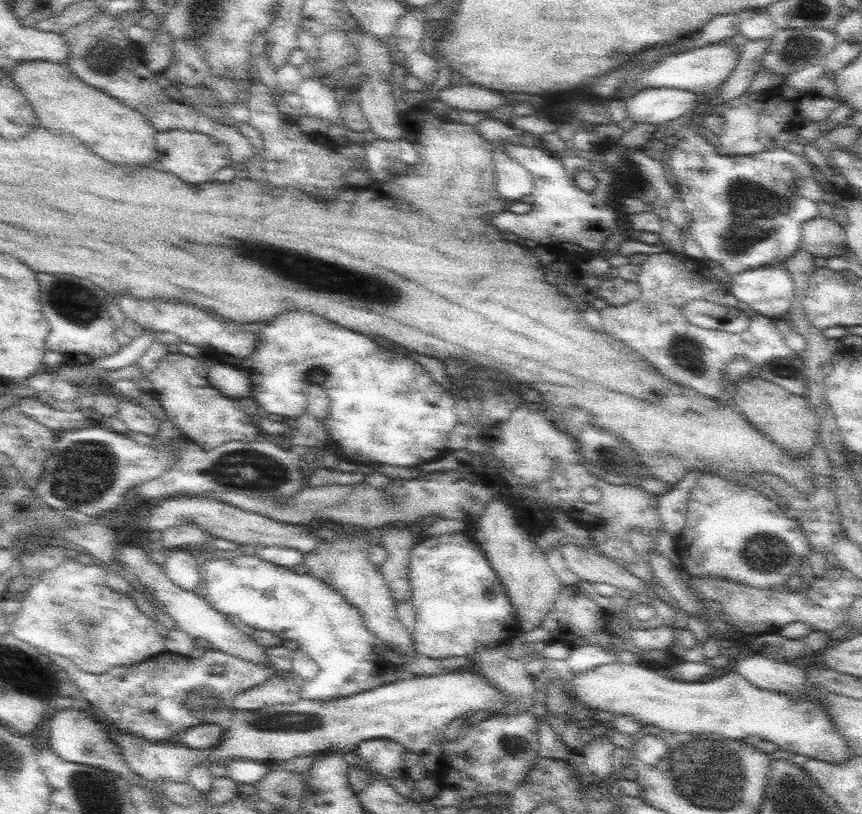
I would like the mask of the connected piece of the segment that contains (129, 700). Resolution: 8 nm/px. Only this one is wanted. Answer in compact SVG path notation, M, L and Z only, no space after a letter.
M283 645L268 647L268 659L272 660L272 664L264 666L264 664L254 664L250 660L234 657L230 653L212 647L205 652L206 656L202 656L202 658L164 651L146 661L132 666L118 666L108 670L105 674L83 672L70 659L61 658L60 660L62 660L64 670L68 672L70 680L74 680L90 703L97 705L112 718L117 728L129 730L129 733L136 738L145 738L148 742L168 742L170 740L178 741L179 734L191 726L208 723L220 725L222 722L230 720L237 713L234 708L234 699L238 693L261 685L276 676L276 673L290 672L294 653L294 650Z

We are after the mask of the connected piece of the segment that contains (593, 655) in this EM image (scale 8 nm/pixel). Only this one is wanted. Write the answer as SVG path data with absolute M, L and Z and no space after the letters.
M599 644L596 646L573 646L568 655L567 663L573 674L582 674L582 672L588 672L596 666L618 661L616 654L618 654L618 648L616 648L616 652L612 652L608 648L602 648Z

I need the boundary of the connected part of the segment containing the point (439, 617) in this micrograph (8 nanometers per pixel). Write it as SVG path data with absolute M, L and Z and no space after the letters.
M469 530L414 544L409 557L411 602L416 608L415 650L428 658L472 658L482 647L509 644L522 630L506 589Z

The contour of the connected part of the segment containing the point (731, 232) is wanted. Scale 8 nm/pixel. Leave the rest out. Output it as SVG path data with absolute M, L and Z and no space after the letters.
M678 128L675 136L678 142L674 145L668 168L676 175L678 187L675 191L691 214L690 226L682 236L698 241L704 249L705 258L718 262L732 278L759 266L785 264L801 247L804 224L820 215L818 201L822 201L822 195L828 191L826 185L815 180L812 168L817 167L808 158L788 149L772 148L750 156L722 155L700 132Z

